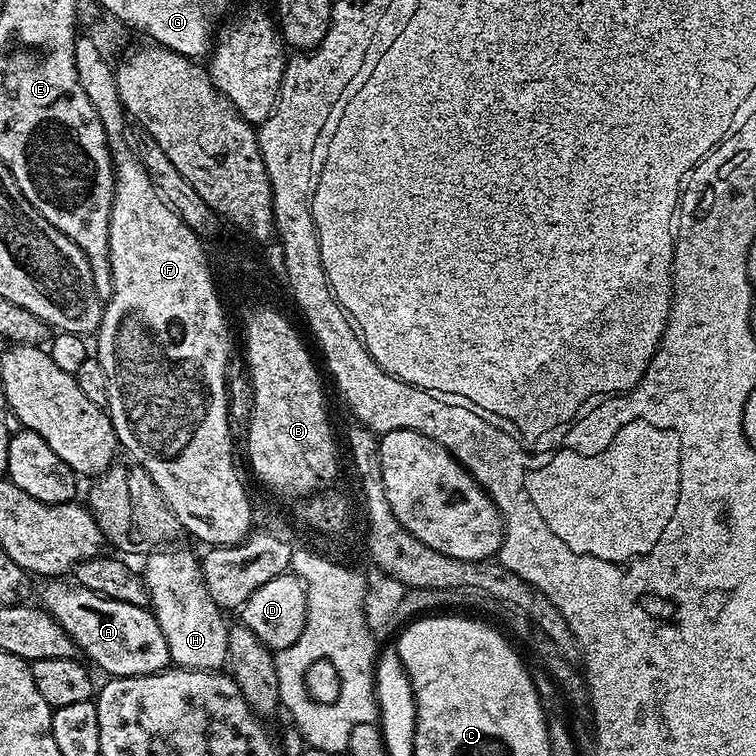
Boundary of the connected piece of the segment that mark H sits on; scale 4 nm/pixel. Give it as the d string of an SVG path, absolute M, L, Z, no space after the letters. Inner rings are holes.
M161 547L145 559L149 560L142 567L142 579L150 611L155 614L158 626L162 626L175 667L221 671L228 663L229 621L224 621L225 613L206 590L198 556L188 548L176 547Z

